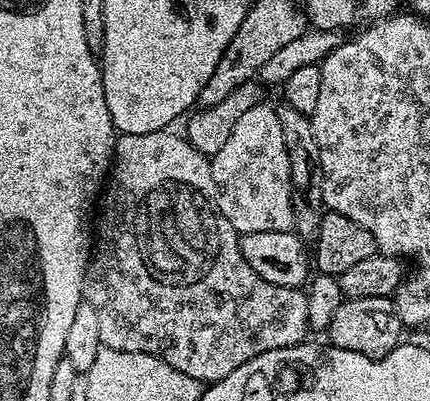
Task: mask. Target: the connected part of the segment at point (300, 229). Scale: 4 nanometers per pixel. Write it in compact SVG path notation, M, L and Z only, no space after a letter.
M287 103L276 109L278 123L282 126L282 139L286 143L286 155L290 159L290 183L294 207L294 232L305 243L315 242L320 230L320 218L324 207L324 172L322 154L318 152L318 139L314 139L312 118L307 113L295 110Z

